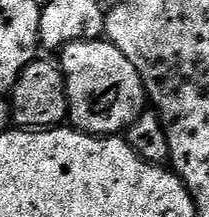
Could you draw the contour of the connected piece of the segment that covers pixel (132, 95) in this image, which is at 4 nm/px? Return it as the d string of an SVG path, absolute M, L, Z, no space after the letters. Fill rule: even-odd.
M107 39L76 40L66 45L59 56L60 70L68 82L68 114L79 131L90 132L94 136L120 134L132 125L134 118L146 111L146 93L138 70L134 70L130 58L126 58L126 54L108 43Z

